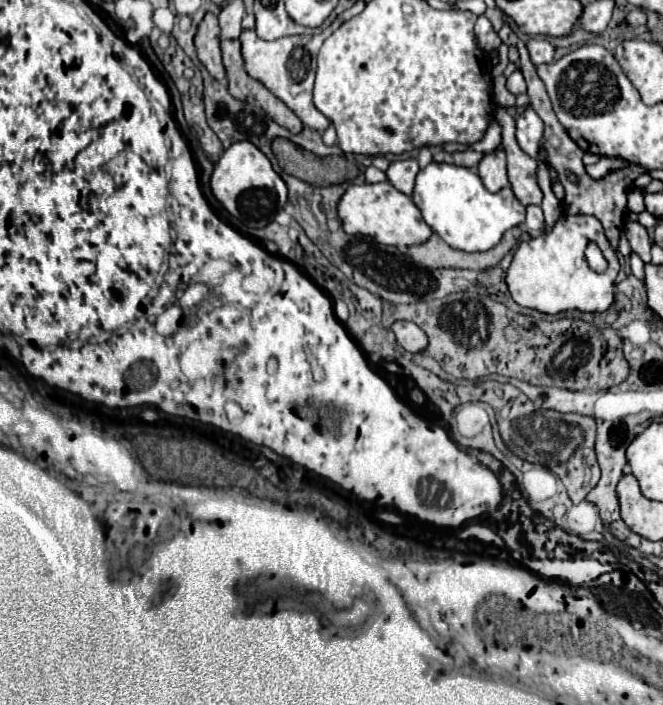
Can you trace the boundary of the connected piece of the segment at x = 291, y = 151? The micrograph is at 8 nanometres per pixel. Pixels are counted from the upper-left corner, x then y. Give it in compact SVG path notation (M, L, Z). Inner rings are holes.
M273 138L271 148L283 172L301 178L313 186L341 184L345 180L353 180L359 174L357 166L349 162L345 156L321 158L313 152L297 148L293 142L285 138Z

